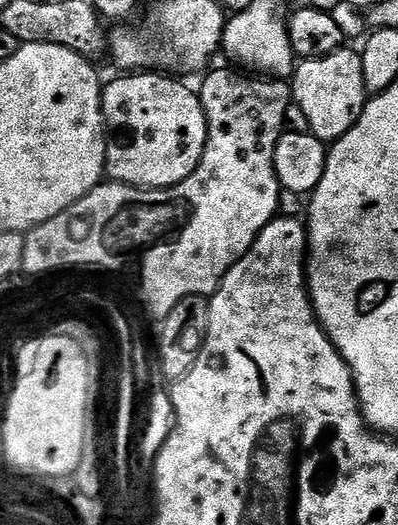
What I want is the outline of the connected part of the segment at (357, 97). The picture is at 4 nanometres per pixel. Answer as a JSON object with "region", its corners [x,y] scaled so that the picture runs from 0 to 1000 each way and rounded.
{"region":[[[879,90],[849,93],[844,101],[829,101],[814,109],[754,114],[736,133],[726,160],[739,198],[746,208],[751,200],[764,227],[771,229],[769,244],[794,265],[814,272],[854,269],[892,240],[897,227],[912,215],[912,202],[927,190],[927,179],[917,166],[917,135],[907,131],[902,101],[894,95],[882,95]]]}

